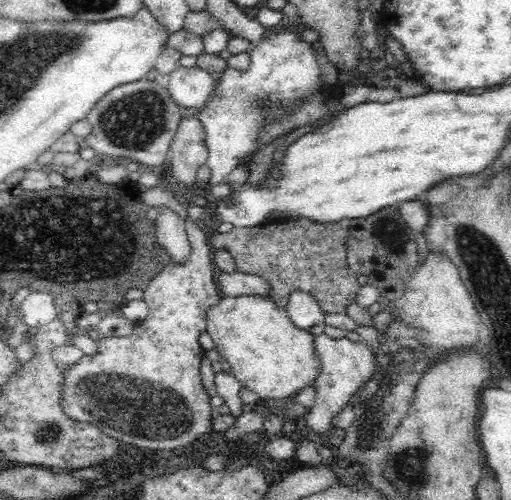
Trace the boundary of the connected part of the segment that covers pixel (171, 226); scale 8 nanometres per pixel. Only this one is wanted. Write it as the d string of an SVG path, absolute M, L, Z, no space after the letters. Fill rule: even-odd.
M162 207L162 226L164 226L164 248L170 254L169 264L182 264L190 257L191 246L185 230L186 220L180 220L180 216L172 210L172 207Z

